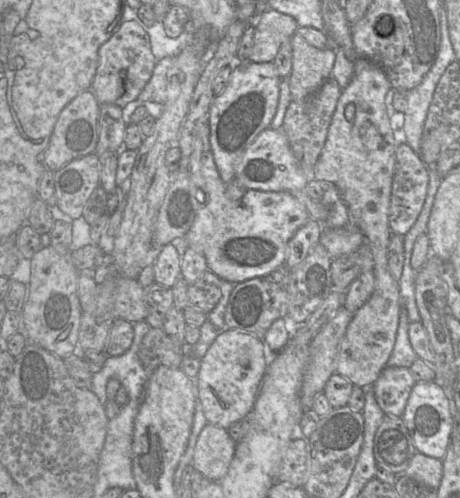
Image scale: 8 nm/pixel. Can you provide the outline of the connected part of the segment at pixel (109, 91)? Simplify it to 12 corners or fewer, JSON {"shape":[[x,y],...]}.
{"shape":[[140,20],[100,46],[98,103],[137,100],[157,62]]}

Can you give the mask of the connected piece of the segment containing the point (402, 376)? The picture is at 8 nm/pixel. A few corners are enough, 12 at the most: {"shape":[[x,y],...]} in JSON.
{"shape":[[385,366],[372,391],[385,415],[402,417],[409,368]]}

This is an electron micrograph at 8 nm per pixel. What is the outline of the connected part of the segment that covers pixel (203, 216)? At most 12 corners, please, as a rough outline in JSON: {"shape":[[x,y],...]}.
{"shape":[[208,123],[189,173],[204,191],[186,247],[238,284],[286,263],[311,219],[289,192],[226,195]]}

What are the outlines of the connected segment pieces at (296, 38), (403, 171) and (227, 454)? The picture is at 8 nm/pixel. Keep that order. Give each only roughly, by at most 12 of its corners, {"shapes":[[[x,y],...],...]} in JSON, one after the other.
{"shapes":[[[291,39],[291,101],[303,100],[331,77],[335,46]],[[396,146],[389,227],[404,236],[417,220],[429,167]],[[207,423],[193,467],[210,481],[229,470],[236,444],[227,429]]]}

